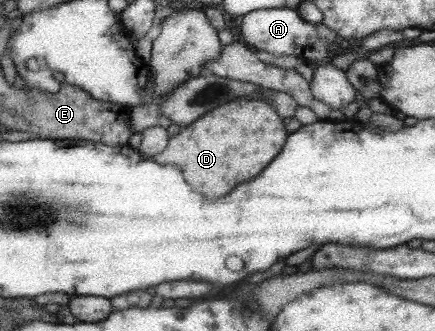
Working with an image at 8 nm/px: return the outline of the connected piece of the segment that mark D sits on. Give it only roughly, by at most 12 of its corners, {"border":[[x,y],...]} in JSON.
{"border":[[235,99],[171,136],[151,161],[215,197],[253,179],[285,129]]}

